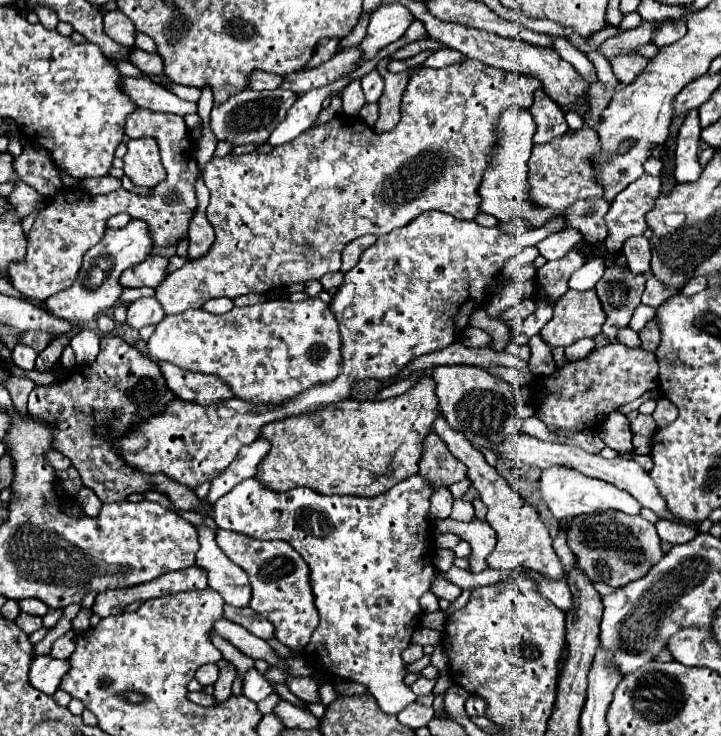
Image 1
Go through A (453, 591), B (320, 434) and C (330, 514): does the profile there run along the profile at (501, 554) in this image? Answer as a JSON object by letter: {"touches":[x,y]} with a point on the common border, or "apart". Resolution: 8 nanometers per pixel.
{"A":"apart","B":{"touches":[433,421]},"C":{"touches":[527,569]}}

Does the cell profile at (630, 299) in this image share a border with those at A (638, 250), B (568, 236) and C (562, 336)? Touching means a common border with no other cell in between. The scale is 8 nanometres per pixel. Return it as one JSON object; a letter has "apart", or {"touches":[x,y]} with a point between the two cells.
{"A":{"touches":[628,265]},"B":"apart","C":{"touches":[602,308]}}

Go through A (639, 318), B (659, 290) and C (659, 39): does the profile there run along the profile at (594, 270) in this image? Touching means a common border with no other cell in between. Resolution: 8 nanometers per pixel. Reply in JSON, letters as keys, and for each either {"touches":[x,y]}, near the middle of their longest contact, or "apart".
{"A":"apart","B":"apart","C":"apart"}

